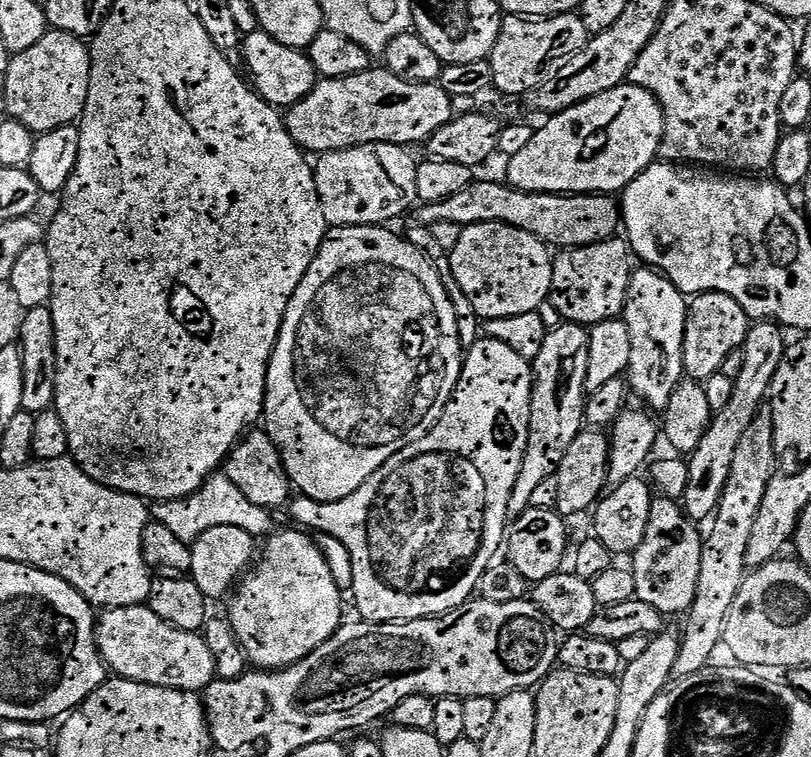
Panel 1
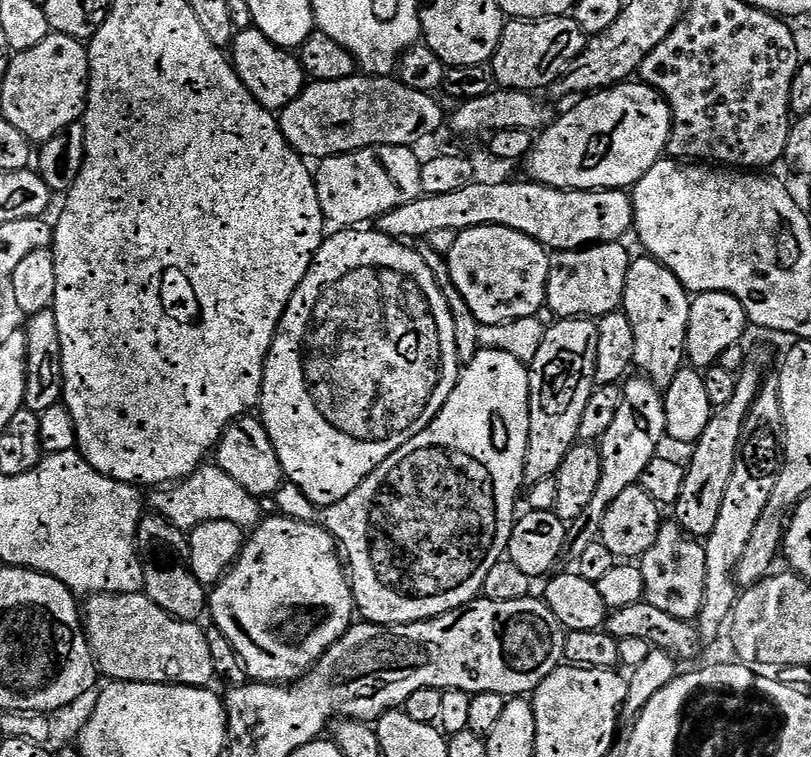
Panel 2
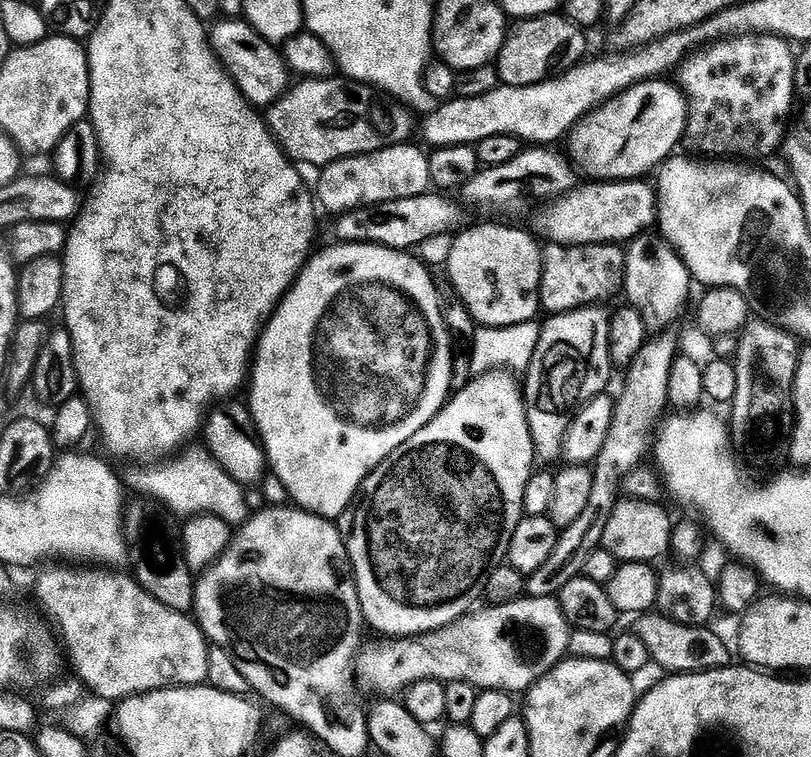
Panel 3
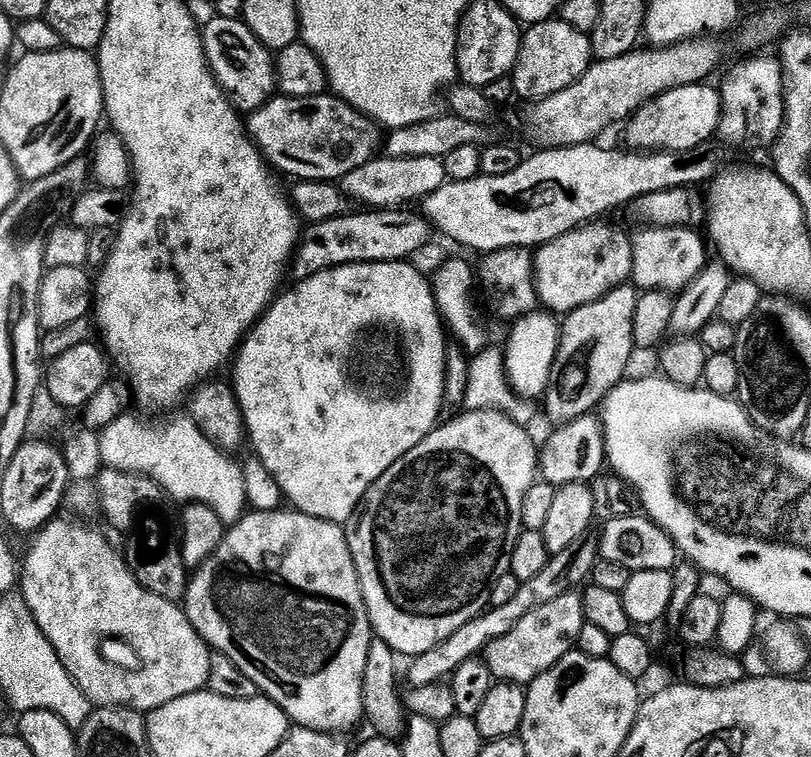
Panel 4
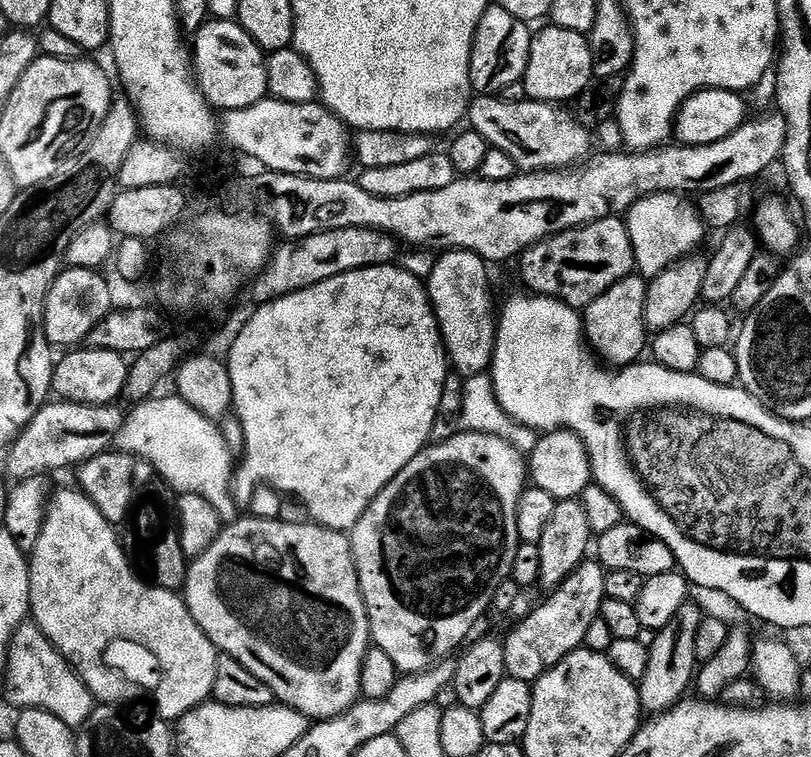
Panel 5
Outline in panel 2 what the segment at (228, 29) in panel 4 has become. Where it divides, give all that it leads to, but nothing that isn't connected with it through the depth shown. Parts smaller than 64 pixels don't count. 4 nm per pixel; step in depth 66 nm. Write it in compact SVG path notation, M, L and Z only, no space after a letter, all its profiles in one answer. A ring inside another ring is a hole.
M239 29L231 37L230 59L238 78L250 90L252 97L264 108L279 110L292 100L297 100L306 87L306 73L299 59L291 51L278 47L270 38L266 38L258 29Z

